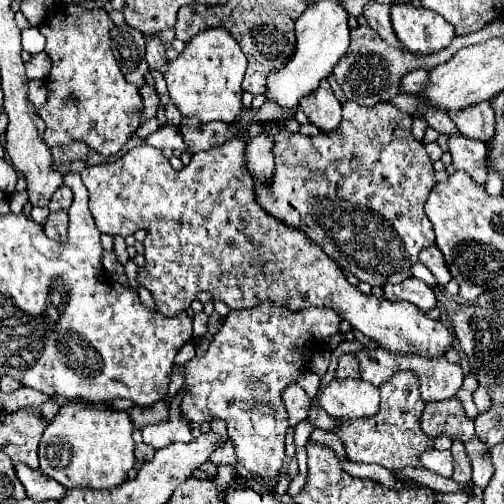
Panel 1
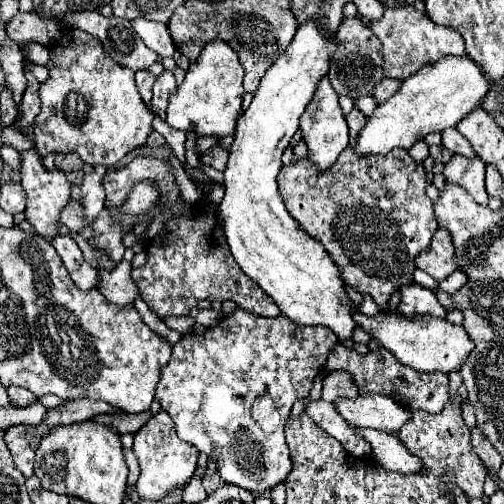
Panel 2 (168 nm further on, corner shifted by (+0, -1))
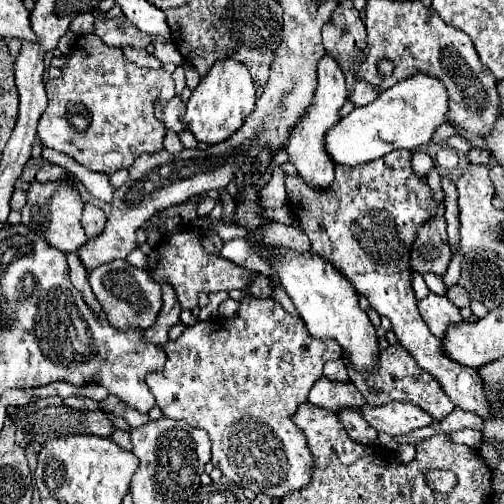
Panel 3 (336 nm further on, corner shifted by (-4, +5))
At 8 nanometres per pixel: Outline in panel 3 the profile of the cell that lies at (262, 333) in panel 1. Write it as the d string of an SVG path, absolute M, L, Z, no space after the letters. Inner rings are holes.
M246 296L242 298L240 302L240 308L236 312L234 318L224 318L224 316L216 316L212 320L206 320L206 322L196 322L194 326L188 326L182 336L178 336L174 342L166 342L164 346L164 352L166 352L166 364L162 370L158 372L148 372L146 374L146 384L150 388L150 392L154 394L156 398L156 404L160 406L160 410L164 412L164 416L168 418L174 418L174 420L186 420L188 424L194 424L194 426L200 426L208 432L210 440L212 440L212 464L218 466L222 470L222 474L226 478L230 478L232 482L256 492L256 494L266 494L270 498L284 498L286 494L290 492L296 492L296 490L302 490L304 486L310 484L312 480L312 468L314 468L314 456L308 448L308 440L304 436L304 432L292 422L292 414L298 410L300 404L304 404L308 400L308 392L310 388L314 386L314 382L318 378L322 378L322 366L328 362L328 360L338 360L342 356L338 344L334 344L334 340L314 340L310 336L310 332L306 332L306 326L302 324L300 318L288 314L280 302L272 300L272 298L266 298L266 300L260 300L260 298L252 298L252 296Z

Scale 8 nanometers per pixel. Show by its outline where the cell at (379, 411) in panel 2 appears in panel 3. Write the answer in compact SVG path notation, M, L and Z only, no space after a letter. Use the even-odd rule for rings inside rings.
M394 402L378 408L364 406L362 416L366 416L366 422L378 432L386 432L390 436L408 434L416 428L434 424L434 418L430 414L422 412L422 408L410 402Z

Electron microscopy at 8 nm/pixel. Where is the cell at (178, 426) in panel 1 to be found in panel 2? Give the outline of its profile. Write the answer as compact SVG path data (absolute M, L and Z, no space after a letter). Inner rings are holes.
M160 410L156 416L152 416L136 434L134 434L134 446L132 446L138 462L140 462L140 478L136 482L136 490L140 498L160 500L164 494L184 482L188 482L196 470L198 450L190 446L188 442L182 442L174 430L174 422L166 414L166 410Z

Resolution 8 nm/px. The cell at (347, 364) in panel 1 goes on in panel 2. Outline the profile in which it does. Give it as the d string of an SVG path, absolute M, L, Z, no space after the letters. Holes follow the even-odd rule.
M336 370L330 372L324 378L324 386L322 386L322 398L326 402L334 402L336 398L356 398L358 396L358 386L352 378L352 374L346 374L344 370Z

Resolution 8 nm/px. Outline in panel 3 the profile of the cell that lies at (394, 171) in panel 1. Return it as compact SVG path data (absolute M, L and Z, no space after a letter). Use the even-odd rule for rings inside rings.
M390 152L390 156L374 164L364 164L362 168L340 168L340 182L334 182L330 192L314 192L306 188L298 176L290 176L286 178L288 204L310 238L312 252L332 262L338 272L352 282L354 290L366 296L370 306L392 322L398 342L422 370L430 372L440 382L450 400L458 408L470 410L480 418L492 418L478 368L448 358L442 340L426 328L416 308L410 282L410 244L418 228L434 218L436 204L430 196L428 182L416 178L410 168L410 156L412 152Z

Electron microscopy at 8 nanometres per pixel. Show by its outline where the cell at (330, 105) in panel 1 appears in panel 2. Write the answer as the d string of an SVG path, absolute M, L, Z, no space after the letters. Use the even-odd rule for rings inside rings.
M322 78L322 84L318 84L318 92L314 94L312 102L306 106L306 112L300 118L300 130L302 130L302 138L308 144L310 158L320 170L326 170L328 166L332 166L340 156L340 152L348 146L348 124L340 110L338 94L334 92L328 78Z

